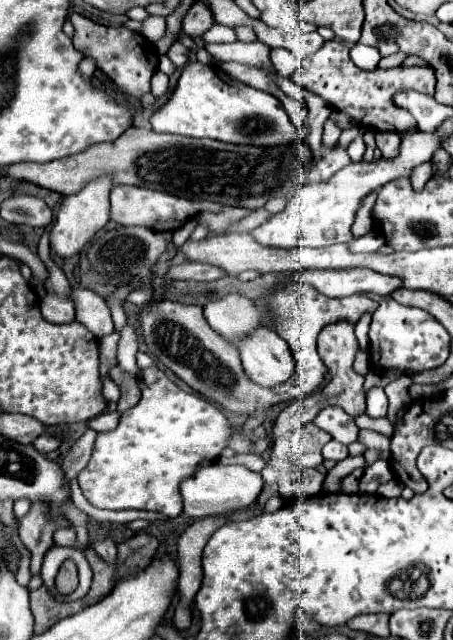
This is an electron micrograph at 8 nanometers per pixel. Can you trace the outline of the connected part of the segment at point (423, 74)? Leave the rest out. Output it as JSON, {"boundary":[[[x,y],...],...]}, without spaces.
{"boundary":[[[326,41],[316,53],[302,59],[292,79],[304,85],[308,91],[320,95],[338,111],[350,115],[358,125],[364,125],[372,131],[392,131],[392,133],[416,129],[416,119],[410,115],[410,111],[398,107],[392,101],[392,97],[398,91],[406,91],[406,89],[434,95],[434,87],[436,87],[436,75],[430,65],[414,65],[414,67],[400,65],[392,69],[362,71],[352,63],[348,55],[348,45],[342,41]]]}

